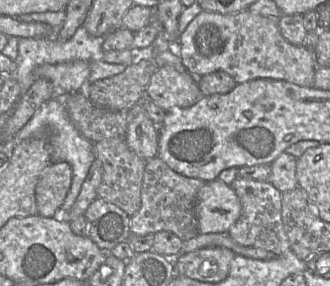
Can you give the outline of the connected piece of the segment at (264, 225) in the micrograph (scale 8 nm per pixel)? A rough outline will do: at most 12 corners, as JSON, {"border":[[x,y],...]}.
{"border":[[269,181],[230,184],[241,214],[230,237],[282,255],[290,242],[282,192]]}

